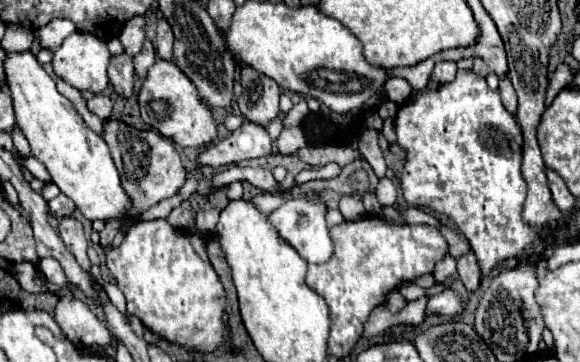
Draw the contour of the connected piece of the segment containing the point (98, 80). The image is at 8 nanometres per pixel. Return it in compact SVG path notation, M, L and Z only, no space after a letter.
M75 32L69 38L65 38L63 44L55 50L53 68L55 68L55 74L61 76L63 80L67 80L71 86L99 94L109 84L109 78L107 78L109 58L111 58L111 54L107 52L105 40L99 40L97 36L91 36L89 32Z

